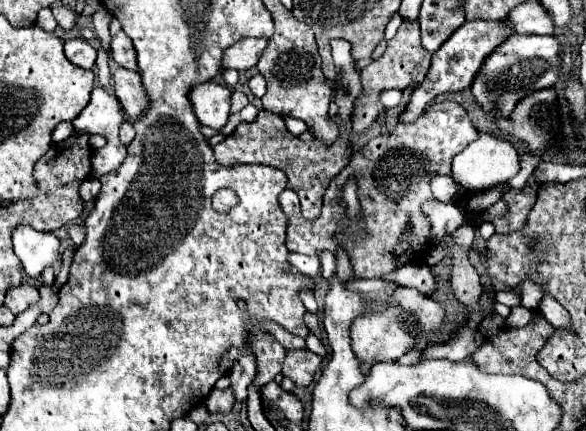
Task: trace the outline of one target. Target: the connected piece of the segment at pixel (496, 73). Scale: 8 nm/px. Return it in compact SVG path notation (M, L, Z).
M511 34L511 38L507 38L507 42L503 42L499 50L493 50L487 56L487 62L483 62L483 70L479 78L475 78L475 82L471 84L471 94L475 98L475 104L483 108L487 114L495 110L495 114L503 114L503 118L509 118L519 98L525 98L535 90L549 88L555 84L559 66L561 66L561 56L559 56L557 38Z

